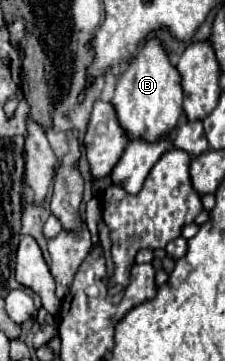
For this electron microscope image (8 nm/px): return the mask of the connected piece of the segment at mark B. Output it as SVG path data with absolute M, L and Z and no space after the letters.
M151 38L127 66L127 70L119 76L115 96L111 100L119 126L125 130L129 138L139 138L147 142L159 142L163 136L169 136L183 112L183 90L181 76L175 66L169 62L169 54L161 46L157 38Z

